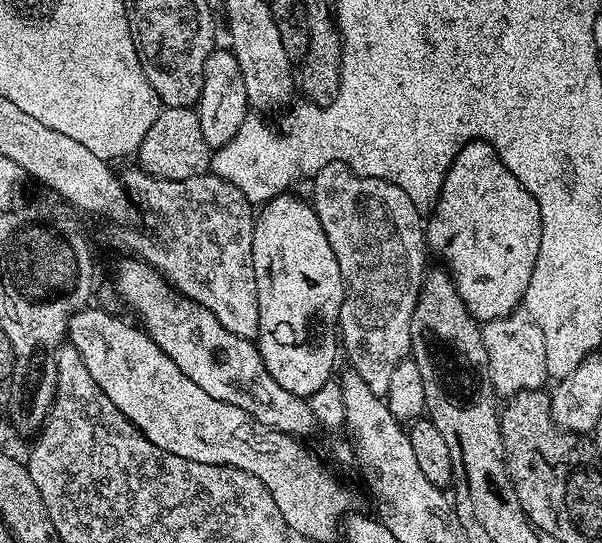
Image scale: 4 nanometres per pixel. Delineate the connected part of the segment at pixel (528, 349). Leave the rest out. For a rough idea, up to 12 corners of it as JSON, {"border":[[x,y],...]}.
{"border":[[527,312],[485,322],[492,388],[545,389],[546,340]]}

